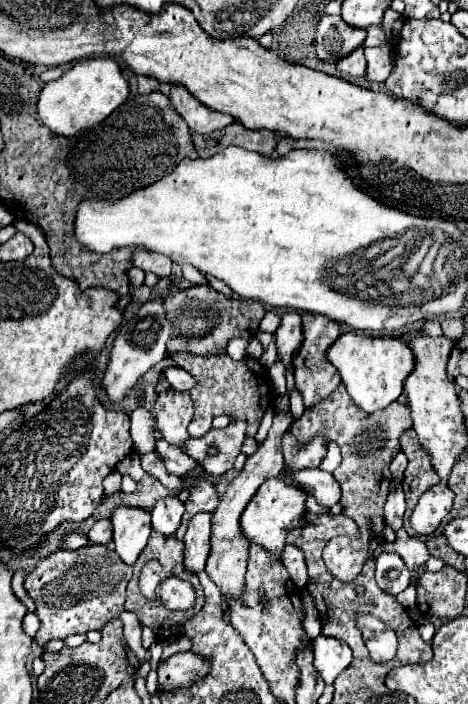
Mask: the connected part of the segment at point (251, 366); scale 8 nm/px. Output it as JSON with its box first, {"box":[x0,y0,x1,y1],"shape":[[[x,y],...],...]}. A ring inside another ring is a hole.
{"box":[172,355,274,437],"shape":[[[172,355],[178,367],[192,373],[198,385],[190,391],[194,401],[194,419],[188,425],[190,437],[204,437],[210,431],[210,421],[216,415],[232,415],[248,423],[248,435],[256,435],[266,409],[274,401],[274,393],[268,381],[268,371],[254,357],[234,361],[226,355],[220,357],[196,357],[196,355]]]}

